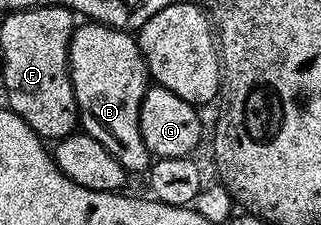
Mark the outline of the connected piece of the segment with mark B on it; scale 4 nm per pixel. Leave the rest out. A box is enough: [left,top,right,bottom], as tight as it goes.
[71,23,153,174]

